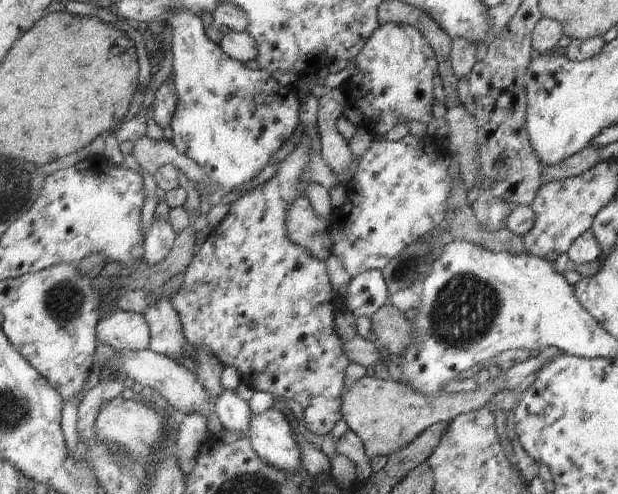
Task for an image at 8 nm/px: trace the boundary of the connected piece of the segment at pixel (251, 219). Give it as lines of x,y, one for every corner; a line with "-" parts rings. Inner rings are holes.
303,122
298,125
294,136
298,138
298,142
294,145
292,153
289,153
282,161
278,163
278,169
274,175
266,182
260,184
256,189
244,194
238,200
230,203
230,213
228,217
217,225
209,233
205,242
201,245
199,252
194,256
190,267
182,275
183,281
179,290
172,295
170,301
173,301
174,309
178,311
184,325
186,339
192,346
206,345
214,351
214,355
222,361
224,365
236,367
239,369
252,389
255,391
264,391
272,393
274,397
288,402
293,400
300,403
304,409
305,427
312,431
316,431
320,435
332,433
332,429
336,427
336,423
343,419
342,404
344,393
344,379
346,379
346,369
350,365
349,355
345,353
344,341
337,333
337,313
344,310
343,299
345,298
345,290
335,290
330,284
330,277
326,273
326,265
324,261
314,257
310,252
305,250
302,246
294,243
289,237
289,230
286,227
286,217
289,216
290,205
294,205
294,201
298,201
300,197
306,197
303,189
312,185
310,181
302,181
302,175
306,171
306,167
310,165
312,159
312,143
314,137
308,133
308,125

